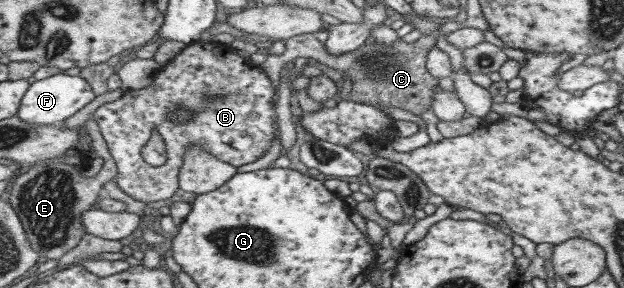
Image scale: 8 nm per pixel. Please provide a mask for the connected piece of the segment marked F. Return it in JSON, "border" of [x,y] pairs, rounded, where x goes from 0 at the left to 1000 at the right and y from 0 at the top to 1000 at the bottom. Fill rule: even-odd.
{"border":[[[96,250],[48,292],[26,406],[34,420],[45,420],[56,434],[85,434],[87,427],[103,424],[120,399],[154,337],[146,295],[141,281],[136,281],[136,271],[128,260],[114,264]]]}

